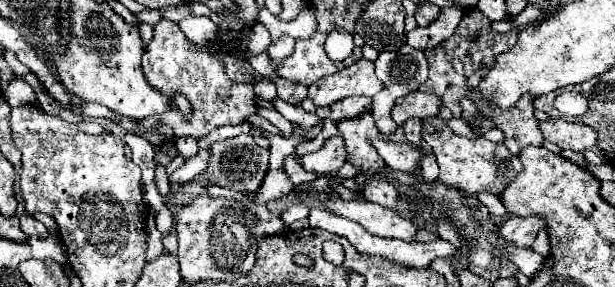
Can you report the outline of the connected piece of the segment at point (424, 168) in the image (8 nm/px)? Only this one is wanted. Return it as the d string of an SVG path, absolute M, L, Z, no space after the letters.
M427 155L427 159L421 163L421 175L425 177L425 181L435 181L437 179L435 155Z

